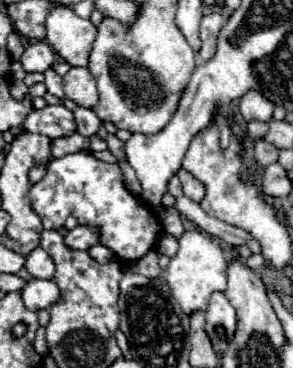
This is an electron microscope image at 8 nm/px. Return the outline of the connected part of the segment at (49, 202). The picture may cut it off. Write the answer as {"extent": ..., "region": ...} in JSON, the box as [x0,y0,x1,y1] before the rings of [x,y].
{"extent":[30,152,160,262],"region":[[[88,152],[52,160],[44,178],[32,186],[30,198],[46,230],[60,230],[66,218],[74,216],[80,224],[100,228],[100,244],[108,246],[122,262],[134,262],[148,254],[160,236],[158,216],[148,204],[132,198],[118,164],[100,162]]]}

